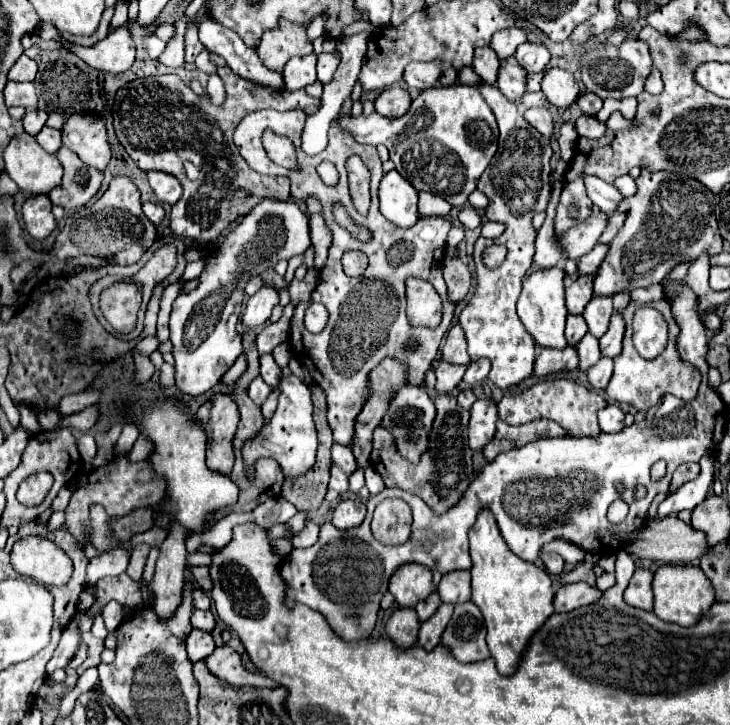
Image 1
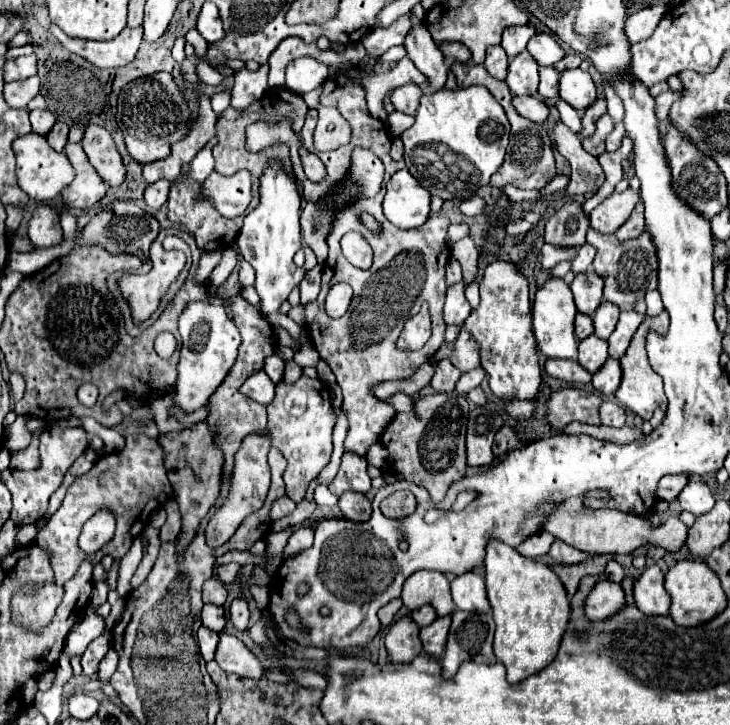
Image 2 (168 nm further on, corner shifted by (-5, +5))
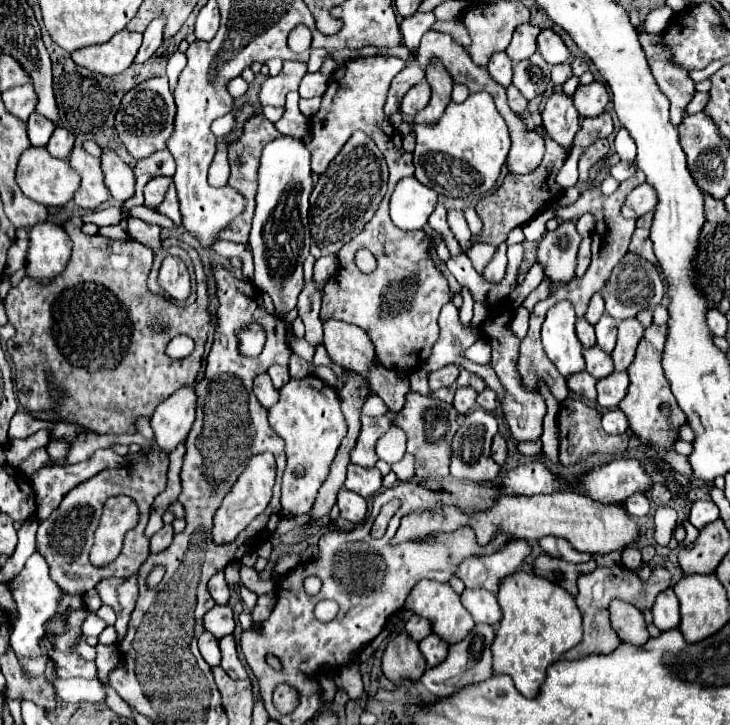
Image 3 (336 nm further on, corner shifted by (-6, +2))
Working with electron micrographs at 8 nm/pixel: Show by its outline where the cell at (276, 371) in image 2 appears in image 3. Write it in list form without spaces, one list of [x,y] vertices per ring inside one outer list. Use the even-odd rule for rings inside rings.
[[[272,365],[272,367],[268,369],[268,375],[270,375],[270,379],[272,379],[272,383],[274,383],[276,389],[280,389],[282,385],[286,385],[288,379],[290,379],[288,367],[282,367],[282,365]]]

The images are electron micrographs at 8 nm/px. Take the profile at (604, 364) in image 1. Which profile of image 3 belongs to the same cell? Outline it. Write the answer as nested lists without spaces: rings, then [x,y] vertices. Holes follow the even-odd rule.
[[[614,371],[610,377],[604,377],[596,383],[598,405],[604,409],[616,407],[628,389],[628,375],[624,371]]]

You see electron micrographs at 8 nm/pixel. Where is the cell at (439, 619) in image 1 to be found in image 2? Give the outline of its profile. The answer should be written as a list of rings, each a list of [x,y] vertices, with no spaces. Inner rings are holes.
[[[445,616],[445,618],[437,618],[433,624],[421,628],[421,642],[423,642],[425,654],[435,656],[435,658],[443,656],[449,626],[451,626],[451,616]]]

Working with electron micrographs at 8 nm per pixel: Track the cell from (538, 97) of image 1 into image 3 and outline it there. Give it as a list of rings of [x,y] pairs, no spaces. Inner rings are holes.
[[[560,63],[560,65],[552,67],[552,83],[554,85],[564,85],[570,77],[572,77],[570,63]]]

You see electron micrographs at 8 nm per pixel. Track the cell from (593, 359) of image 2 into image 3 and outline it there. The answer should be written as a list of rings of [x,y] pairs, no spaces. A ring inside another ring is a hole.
[[[598,345],[584,349],[584,359],[586,359],[586,371],[596,379],[602,379],[614,371],[610,355],[606,351],[598,349]]]

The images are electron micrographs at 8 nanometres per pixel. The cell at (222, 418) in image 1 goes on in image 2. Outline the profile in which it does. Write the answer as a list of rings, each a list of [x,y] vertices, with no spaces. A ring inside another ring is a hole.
[[[205,420],[193,426],[193,430],[185,430],[185,434],[159,434],[157,444],[163,448],[165,454],[165,468],[167,478],[173,486],[173,496],[179,504],[181,516],[183,516],[183,530],[177,536],[179,550],[183,550],[191,540],[199,526],[199,522],[207,516],[211,504],[215,504],[215,498],[221,488],[221,450],[209,442],[209,426],[205,426]]]

